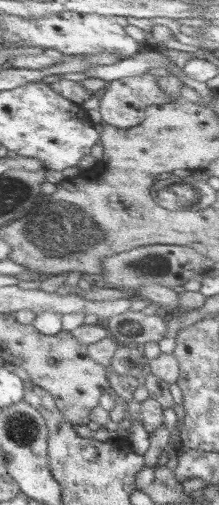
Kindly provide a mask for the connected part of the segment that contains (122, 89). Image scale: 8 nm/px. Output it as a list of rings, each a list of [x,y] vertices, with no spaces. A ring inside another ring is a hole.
[[[150,74],[122,77],[108,82],[98,99],[97,111],[102,117],[101,123],[119,129],[129,129],[138,126],[144,120],[146,107],[166,104],[172,101],[169,96],[166,96],[160,90],[156,77]]]

